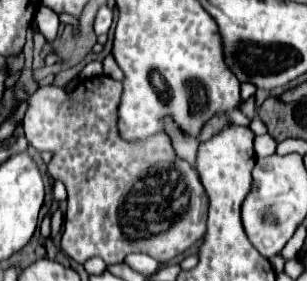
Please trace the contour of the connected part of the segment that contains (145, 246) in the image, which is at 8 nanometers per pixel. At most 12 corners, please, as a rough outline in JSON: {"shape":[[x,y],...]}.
{"shape":[[122,83],[28,95],[24,133],[68,189],[62,251],[160,263],[206,233],[168,137],[126,143]]}

